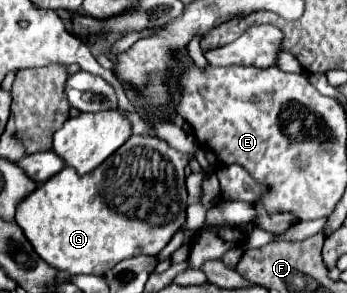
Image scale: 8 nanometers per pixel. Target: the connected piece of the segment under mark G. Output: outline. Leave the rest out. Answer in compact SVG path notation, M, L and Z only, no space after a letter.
M132 135L126 145L110 155L98 169L94 169L94 173L78 177L74 169L64 167L58 175L40 185L18 205L16 223L22 227L26 239L30 239L34 251L58 271L66 271L70 275L104 275L122 259L134 255L158 255L182 227L188 205L184 185L184 169L188 163L188 155L172 149L162 139Z

